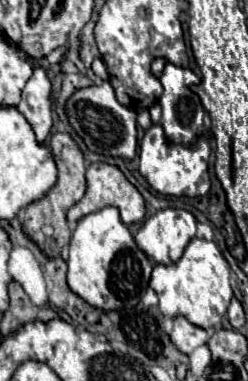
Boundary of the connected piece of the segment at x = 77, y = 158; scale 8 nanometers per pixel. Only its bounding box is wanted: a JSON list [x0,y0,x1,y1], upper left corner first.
[23,132,87,258]

